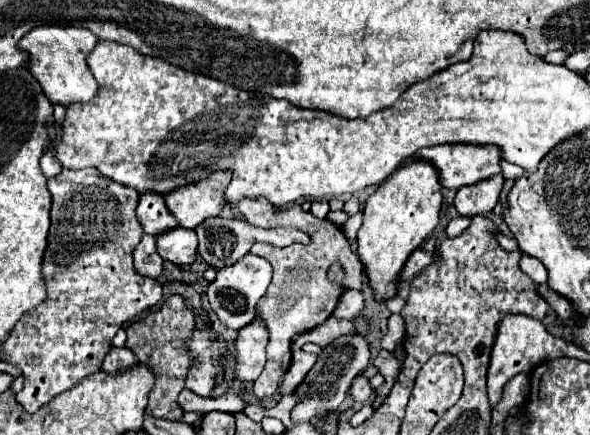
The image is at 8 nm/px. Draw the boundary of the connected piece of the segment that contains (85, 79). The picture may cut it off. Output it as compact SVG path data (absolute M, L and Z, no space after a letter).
M37 26L27 32L19 40L19 48L29 54L29 72L33 72L35 80L41 84L45 96L51 102L59 102L63 106L75 102L87 102L97 92L97 82L85 62L85 56L95 48L97 36L85 28L77 26Z

